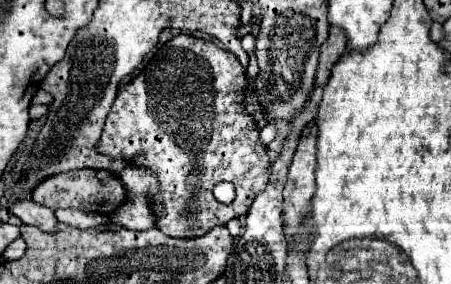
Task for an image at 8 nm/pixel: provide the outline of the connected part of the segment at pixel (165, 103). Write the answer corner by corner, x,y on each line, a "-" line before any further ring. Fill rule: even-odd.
187,33
175,35
169,49
159,47
151,57
151,63
125,87
119,89
117,99
107,115
105,129
97,149
103,155
125,159
131,165
149,167
161,177
161,191
155,197
157,227
171,237
199,237
215,225
227,225
227,221
247,213
255,195
261,193
269,181
269,155
259,145
259,131
253,117
245,113
245,99
237,101
237,93
243,93
247,79
239,59
221,49
215,41
199,39
-
219,181
231,181
235,185
235,199
229,205
219,203
213,197
213,187

